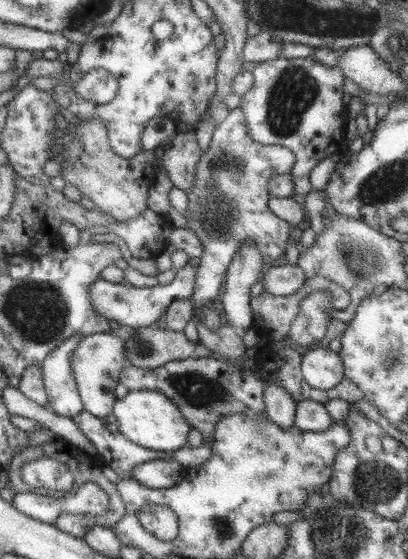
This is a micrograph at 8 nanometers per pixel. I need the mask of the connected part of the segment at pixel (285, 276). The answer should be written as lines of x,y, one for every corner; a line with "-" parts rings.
279,265
269,269
259,281
263,282
265,292
277,296
288,296
303,287
305,273
298,265

